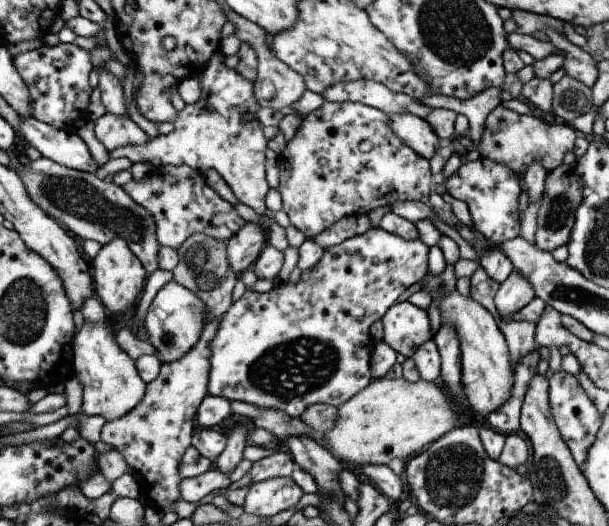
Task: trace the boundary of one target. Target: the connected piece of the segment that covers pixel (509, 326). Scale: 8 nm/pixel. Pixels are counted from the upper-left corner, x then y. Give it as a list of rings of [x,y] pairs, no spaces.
[[[499,321],[499,329],[503,332],[510,351],[512,364],[515,365],[520,357],[527,355],[536,347],[537,322],[503,322]]]

